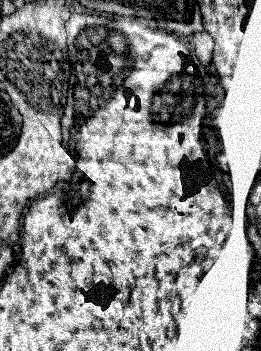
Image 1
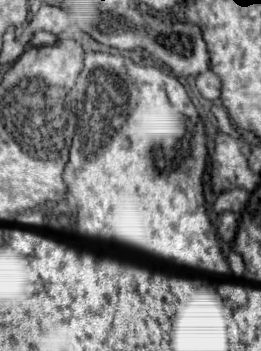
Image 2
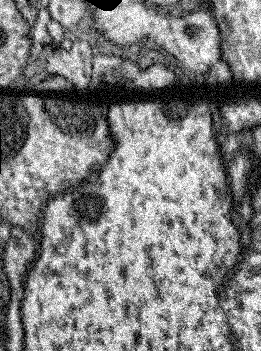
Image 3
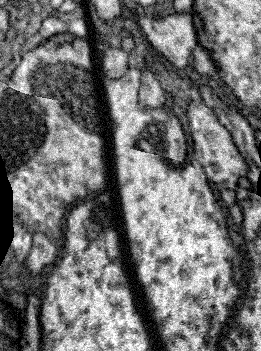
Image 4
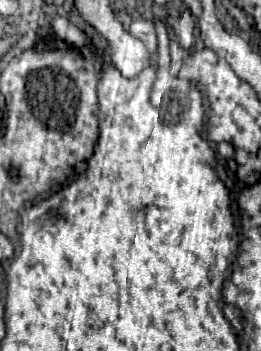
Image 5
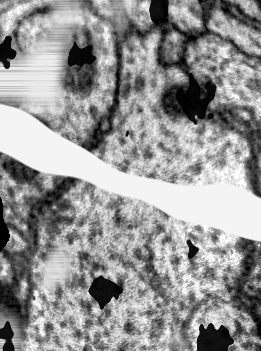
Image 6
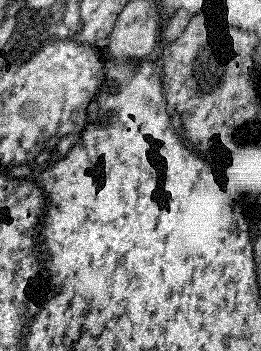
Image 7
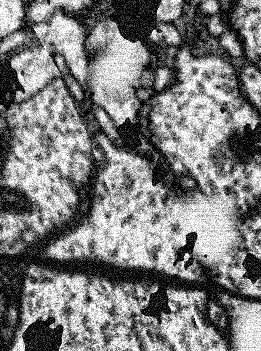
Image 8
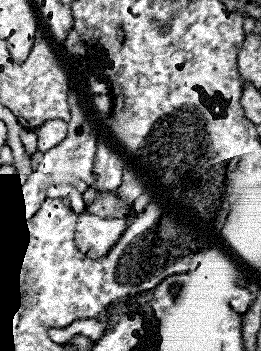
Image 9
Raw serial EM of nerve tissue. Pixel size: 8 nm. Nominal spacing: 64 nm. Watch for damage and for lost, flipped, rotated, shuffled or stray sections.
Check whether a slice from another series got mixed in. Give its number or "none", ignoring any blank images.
9

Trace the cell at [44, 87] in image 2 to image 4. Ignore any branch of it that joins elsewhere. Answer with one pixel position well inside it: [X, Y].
[64, 90]

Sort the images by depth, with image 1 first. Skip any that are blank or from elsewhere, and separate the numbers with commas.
1, 2, 3, 4, 5, 6, 7, 8

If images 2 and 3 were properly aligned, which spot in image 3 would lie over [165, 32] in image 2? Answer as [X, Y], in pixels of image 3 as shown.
[172, 24]

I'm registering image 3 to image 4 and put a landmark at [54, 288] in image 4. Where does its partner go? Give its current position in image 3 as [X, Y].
[35, 288]

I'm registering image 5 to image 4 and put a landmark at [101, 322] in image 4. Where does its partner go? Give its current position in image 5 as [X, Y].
[57, 317]

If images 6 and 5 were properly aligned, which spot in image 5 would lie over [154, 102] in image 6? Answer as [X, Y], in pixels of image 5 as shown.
[136, 146]

